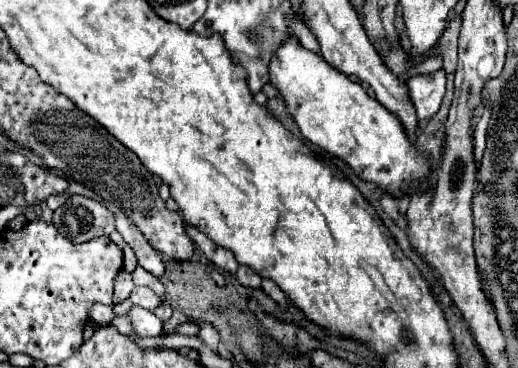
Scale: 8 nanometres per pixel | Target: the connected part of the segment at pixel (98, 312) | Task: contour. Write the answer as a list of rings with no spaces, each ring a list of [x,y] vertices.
[[[94,304],[94,308],[92,308],[92,320],[94,320],[96,324],[100,324],[100,326],[108,326],[108,324],[112,324],[114,316],[116,316],[116,314],[114,314],[112,306]]]

